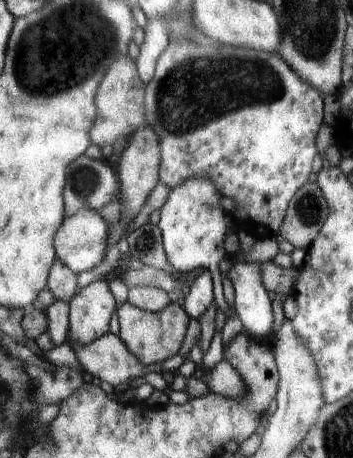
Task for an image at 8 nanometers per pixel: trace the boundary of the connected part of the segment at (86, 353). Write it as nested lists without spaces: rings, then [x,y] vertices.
[[[67,334],[65,342],[73,348],[82,369],[91,376],[100,378],[110,389],[123,382],[137,380],[145,372],[152,370],[152,367],[145,366],[135,358],[119,335],[105,334],[91,344],[81,346],[77,342],[70,342]]]

